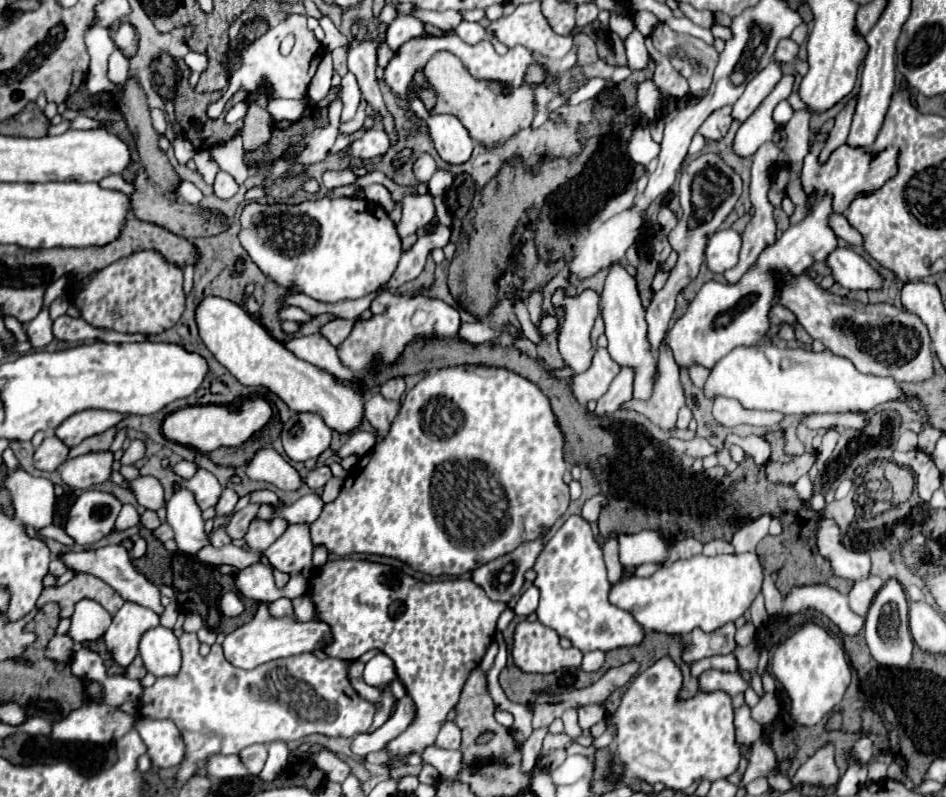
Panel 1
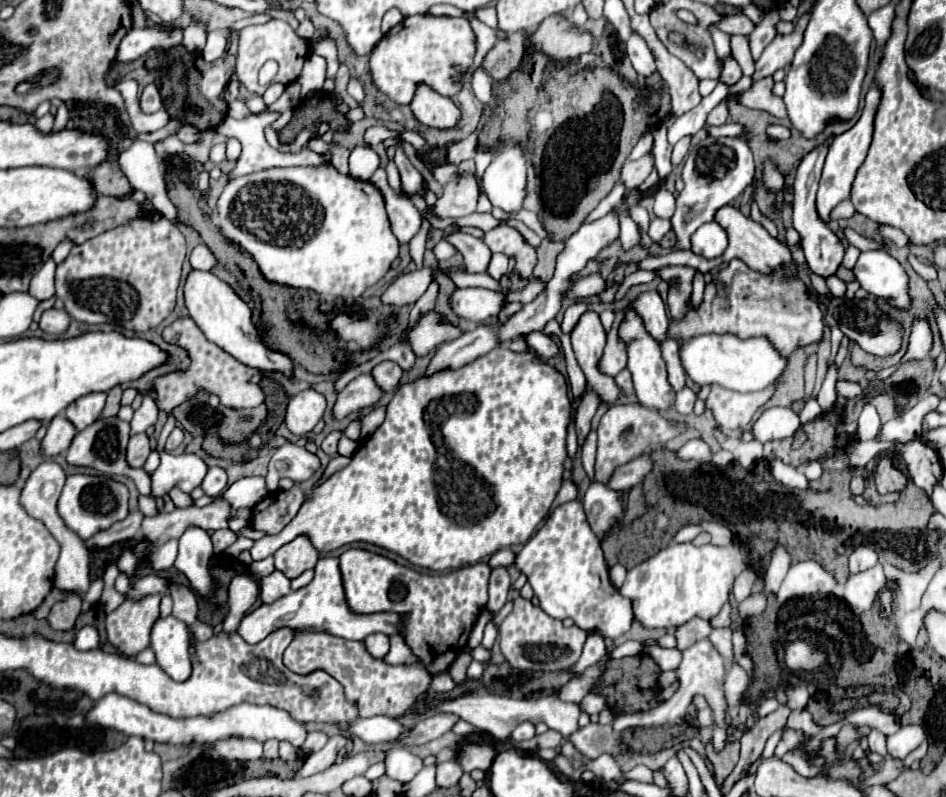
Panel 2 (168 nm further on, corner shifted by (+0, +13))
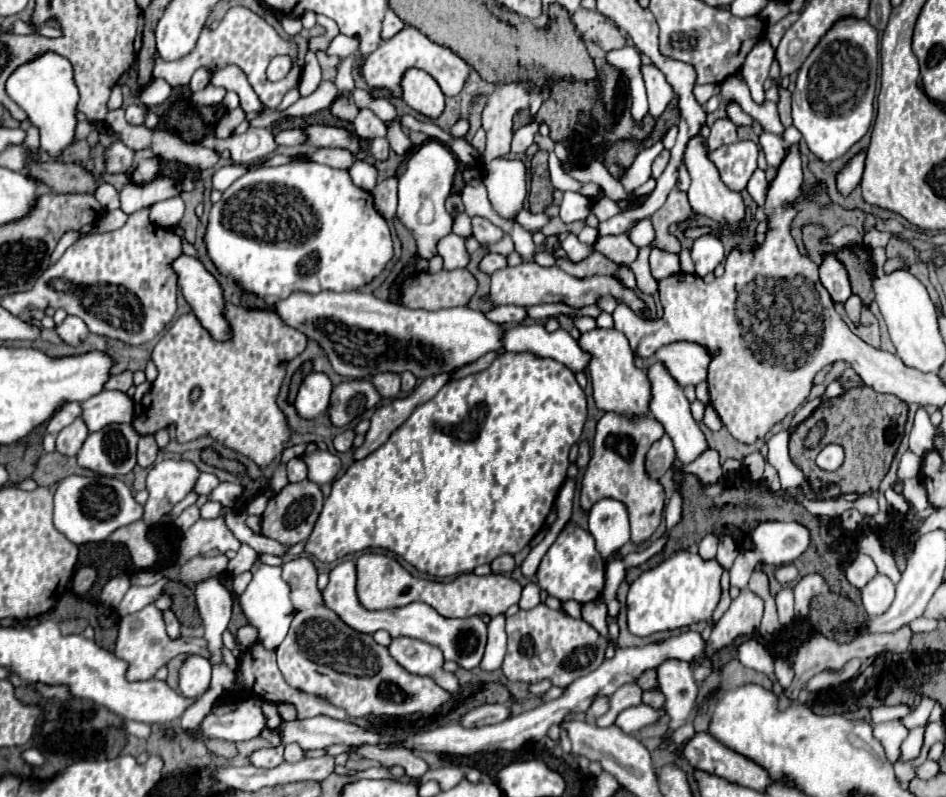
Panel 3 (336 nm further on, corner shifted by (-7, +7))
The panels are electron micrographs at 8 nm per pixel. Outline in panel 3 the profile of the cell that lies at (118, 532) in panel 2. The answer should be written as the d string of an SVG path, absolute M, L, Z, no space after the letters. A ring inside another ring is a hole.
M168 459L150 467L146 489L150 493L144 505L144 523L154 525L162 515L170 513L176 503L180 503L200 477L198 467L186 459Z

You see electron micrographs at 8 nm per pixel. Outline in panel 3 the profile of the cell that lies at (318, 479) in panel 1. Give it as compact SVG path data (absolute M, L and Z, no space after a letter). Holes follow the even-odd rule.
M352 429L342 431L340 435L336 435L336 437L334 437L334 449L336 449L338 453L348 451L348 449L352 447L352 439L354 439L354 431L352 431Z

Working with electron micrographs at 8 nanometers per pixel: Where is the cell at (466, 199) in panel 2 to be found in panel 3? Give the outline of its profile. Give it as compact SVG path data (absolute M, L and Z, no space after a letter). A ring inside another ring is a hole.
M472 217L472 235L480 243L496 243L502 239L504 231L484 217Z

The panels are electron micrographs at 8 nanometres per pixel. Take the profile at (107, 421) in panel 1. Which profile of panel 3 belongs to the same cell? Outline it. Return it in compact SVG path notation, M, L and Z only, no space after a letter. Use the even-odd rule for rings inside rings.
M104 389L82 403L82 419L90 433L110 423L128 423L132 421L132 399L126 393Z

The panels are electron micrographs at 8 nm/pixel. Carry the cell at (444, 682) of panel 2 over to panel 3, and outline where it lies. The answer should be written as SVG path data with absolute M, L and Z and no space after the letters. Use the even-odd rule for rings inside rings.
M396 637L392 639L388 651L392 659L398 661L398 665L402 665L408 673L428 675L436 679L436 683L442 685L442 689L446 689L448 693L458 691L460 687L458 677L454 673L442 671L444 657L438 647L418 641L418 639L410 639L410 637Z

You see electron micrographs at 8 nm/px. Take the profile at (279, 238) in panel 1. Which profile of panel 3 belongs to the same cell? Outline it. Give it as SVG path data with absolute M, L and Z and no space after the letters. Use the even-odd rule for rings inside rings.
M320 163L264 167L236 179L210 209L206 245L218 271L240 283L244 291L258 295L268 308L296 291L356 291L372 283L394 257L390 227L374 207L374 197L356 187L348 171Z

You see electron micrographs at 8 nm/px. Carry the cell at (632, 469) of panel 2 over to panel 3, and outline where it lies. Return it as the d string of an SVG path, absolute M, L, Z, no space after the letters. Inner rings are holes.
M664 435L660 441L656 441L648 455L646 455L646 473L650 479L660 479L674 461L674 445L668 435Z

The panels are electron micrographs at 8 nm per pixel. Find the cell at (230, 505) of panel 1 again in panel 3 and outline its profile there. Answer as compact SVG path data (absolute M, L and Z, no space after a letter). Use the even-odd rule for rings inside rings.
M202 473L200 479L196 481L194 491L200 493L200 495L210 495L218 485L220 485L220 481L218 481L218 477L214 473Z

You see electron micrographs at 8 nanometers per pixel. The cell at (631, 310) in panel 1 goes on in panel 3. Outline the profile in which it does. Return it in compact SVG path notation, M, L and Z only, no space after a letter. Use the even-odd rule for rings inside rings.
M662 361L652 363L652 365L646 369L646 375L648 375L650 385L652 385L650 413L664 425L668 437L674 441L676 457L678 457L682 463L694 461L704 449L708 449L708 445L706 445L706 439L704 439L700 427L696 425L696 421L694 421L692 415L690 415L690 403L688 403L688 399L686 399L682 387L674 381L674 377L668 373L668 369L664 367Z

